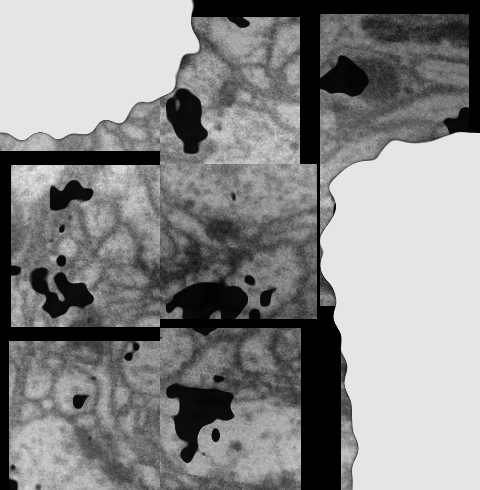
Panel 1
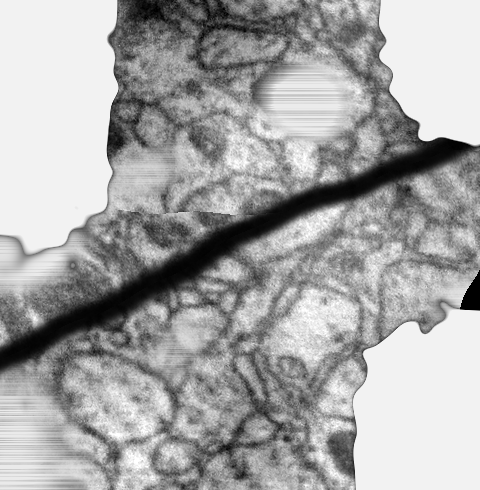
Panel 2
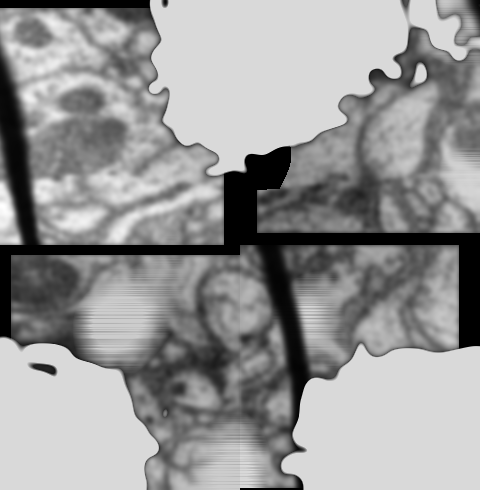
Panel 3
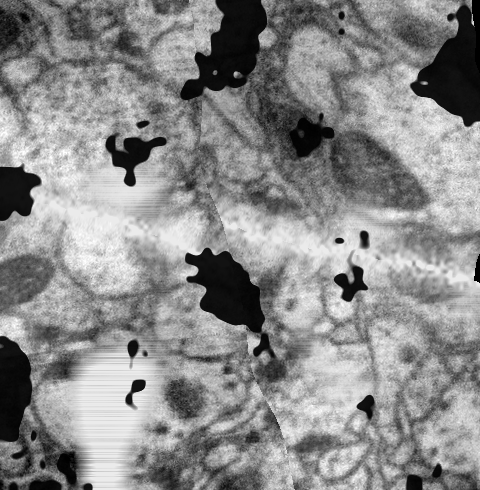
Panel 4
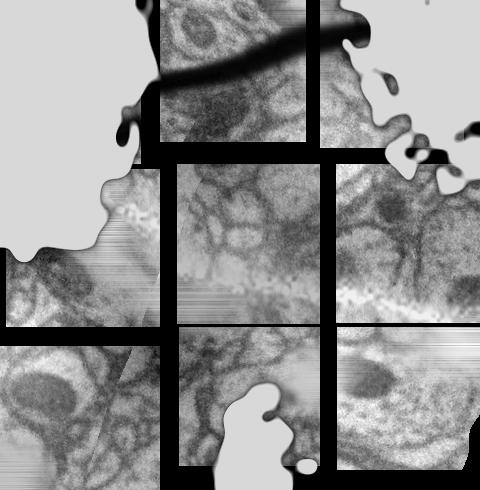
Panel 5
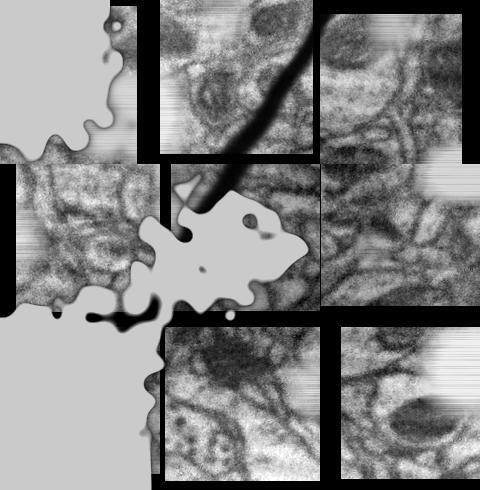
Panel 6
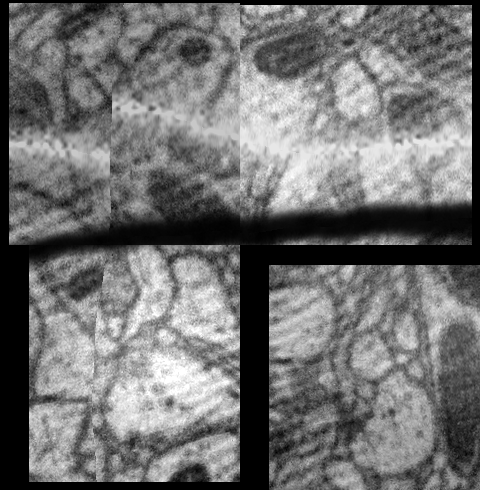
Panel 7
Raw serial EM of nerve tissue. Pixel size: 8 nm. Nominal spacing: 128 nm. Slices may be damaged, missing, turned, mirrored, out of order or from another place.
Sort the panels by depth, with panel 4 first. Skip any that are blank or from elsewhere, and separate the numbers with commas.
4, 1, 7, 3, 2, 5, 6

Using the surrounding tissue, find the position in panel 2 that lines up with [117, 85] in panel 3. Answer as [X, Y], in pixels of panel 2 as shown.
[291, 185]

